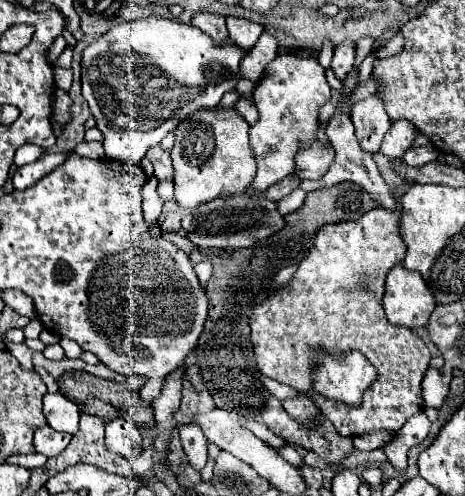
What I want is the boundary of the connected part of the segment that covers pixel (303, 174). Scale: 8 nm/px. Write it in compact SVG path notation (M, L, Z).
M318 141L310 147L298 153L296 157L296 175L300 179L318 179L328 171L328 167L334 161L334 149L322 147Z

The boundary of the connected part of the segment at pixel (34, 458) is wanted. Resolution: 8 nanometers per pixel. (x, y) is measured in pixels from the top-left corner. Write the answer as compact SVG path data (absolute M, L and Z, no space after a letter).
M32 453L32 455L10 455L6 461L8 463L14 463L14 465L22 465L26 469L34 469L34 467L42 467L46 463L46 457L42 457L40 453Z

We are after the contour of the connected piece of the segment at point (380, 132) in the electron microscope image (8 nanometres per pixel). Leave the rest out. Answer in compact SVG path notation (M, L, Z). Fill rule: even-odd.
M374 93L368 99L358 101L352 107L350 119L354 123L354 129L356 129L354 133L356 133L356 139L362 147L362 151L378 153L380 143L382 143L386 131L390 129L390 117L384 109L384 103L380 103L378 95Z

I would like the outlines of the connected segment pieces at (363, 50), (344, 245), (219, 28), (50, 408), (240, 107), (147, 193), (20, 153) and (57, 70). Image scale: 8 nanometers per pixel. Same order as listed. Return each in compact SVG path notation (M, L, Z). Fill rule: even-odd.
M362 39L360 43L356 43L356 59L354 59L354 65L356 65L356 67L358 67L358 65L364 61L364 57L370 53L372 43L374 43L374 41L368 41L368 39Z
M400 205L396 209L376 207L364 213L356 221L324 225L320 233L312 237L312 247L308 249L306 257L298 263L298 269L292 275L292 279L286 285L278 287L272 293L272 297L268 297L252 313L250 337L254 343L254 353L256 353L260 373L308 395L314 401L314 405L322 411L322 415L330 419L336 431L344 437L354 437L360 433L372 433L382 429L388 429L388 431L402 429L402 425L412 415L424 409L420 383L430 363L430 351L412 329L392 325L386 319L386 313L382 307L386 273L394 265L402 263L406 253L406 243L402 241L402 235L400 235L400 215L402 215ZM316 349L324 353L332 353L334 357L336 353L360 351L376 367L380 381L374 379L374 383L364 391L362 401L358 405L346 405L340 401L326 399L312 389L312 373L314 373L312 367L314 367L314 361L318 361L318 355L314 353Z
M200 11L200 13L194 15L194 19L192 19L190 23L192 23L194 27L198 27L200 31L204 31L208 37L212 37L212 41L214 41L216 45L222 45L224 37L228 37L226 23L224 23L224 15Z
M46 393L44 395L44 415L48 425L56 431L64 431L74 435L78 431L80 409L74 401L64 397L62 393Z
M248 97L248 99L238 99L236 105L234 105L234 109L236 109L238 115L240 115L242 119L246 119L250 125L254 125L254 123L258 121L258 111L256 111L256 105L254 105L252 97Z
M152 175L152 177L148 177L146 185L142 187L144 219L146 219L146 223L148 223L148 225L150 225L150 223L154 223L154 221L158 221L158 217L160 217L160 209L162 209L162 205L164 205L164 201L162 201L162 197L158 195L156 187L158 187L158 179L156 179L154 175Z
M26 144L20 147L14 157L14 164L18 167L32 163L44 153L41 147L33 147L32 144Z
M54 67L54 79L56 85L64 91L70 91L72 85L72 69L62 69L62 67Z

